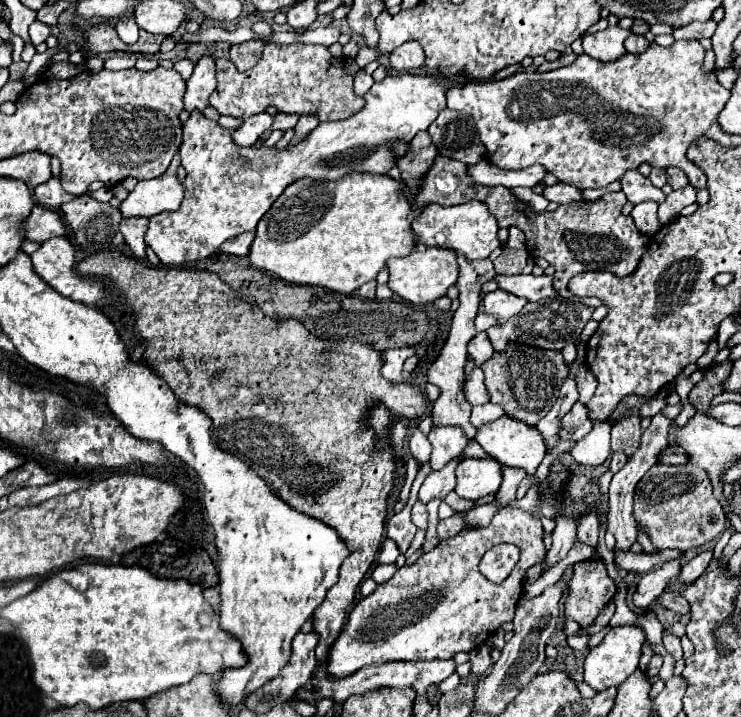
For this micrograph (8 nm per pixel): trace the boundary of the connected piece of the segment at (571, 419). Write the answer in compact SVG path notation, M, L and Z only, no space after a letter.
M578 402L572 406L572 410L562 418L562 428L560 428L560 438L562 440L580 440L592 430L592 422L588 418L586 406Z

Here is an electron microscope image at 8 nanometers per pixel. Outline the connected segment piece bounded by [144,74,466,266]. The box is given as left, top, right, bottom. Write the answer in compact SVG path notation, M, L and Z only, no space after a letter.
M398 74L386 76L382 82L376 82L368 94L364 96L366 104L350 118L336 122L320 122L318 128L308 134L300 144L290 144L284 150L276 146L262 148L238 148L232 144L232 130L222 128L218 122L206 118L200 110L192 112L188 122L184 124L184 142L179 148L181 165L187 174L184 178L184 200L176 212L160 212L150 218L148 232L144 236L146 244L156 252L164 266L178 266L186 262L198 262L212 256L220 244L228 238L234 238L246 230L254 230L258 220L268 212L274 200L292 184L292 180L312 178L312 180L336 180L348 172L370 172L370 174L386 174L396 164L396 154L390 148L394 142L408 144L420 130L428 130L428 126L438 118L444 110L444 92L452 84L464 84L466 78L448 80L444 76L414 76L414 74Z

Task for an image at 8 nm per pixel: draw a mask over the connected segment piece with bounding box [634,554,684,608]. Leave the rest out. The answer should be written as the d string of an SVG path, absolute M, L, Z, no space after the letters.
M684 554L664 562L662 568L654 568L654 570L642 574L642 578L636 586L636 592L634 592L634 604L640 608L648 608L648 604L654 602L664 592L668 582L680 574L682 564L684 564Z

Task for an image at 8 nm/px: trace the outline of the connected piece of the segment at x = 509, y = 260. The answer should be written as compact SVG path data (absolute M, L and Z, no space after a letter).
M504 248L502 254L494 260L494 268L500 274L520 274L526 266L528 260L528 250L514 250L514 248Z

